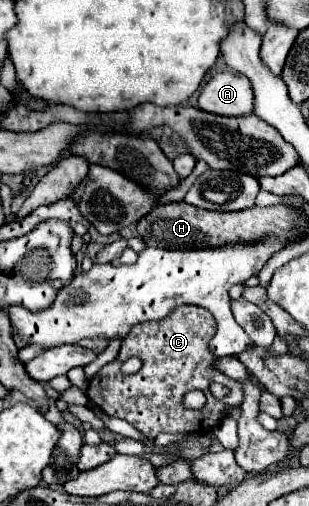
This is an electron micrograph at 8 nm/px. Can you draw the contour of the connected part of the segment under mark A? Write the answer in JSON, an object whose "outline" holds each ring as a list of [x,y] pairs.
{"outline":[[[216,73],[200,91],[198,107],[208,113],[228,117],[250,115],[254,109],[252,85],[246,77],[238,73]]]}

